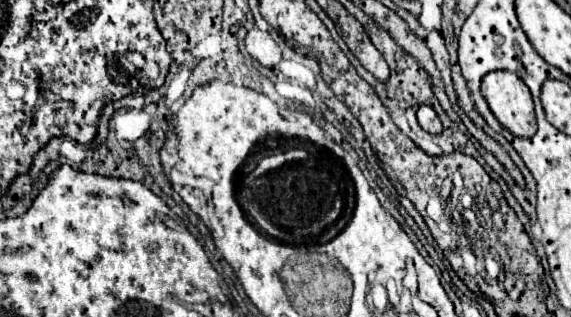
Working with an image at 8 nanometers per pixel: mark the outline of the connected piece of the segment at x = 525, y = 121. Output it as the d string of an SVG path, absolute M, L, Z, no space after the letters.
M508 70L488 72L480 90L500 126L512 136L532 138L536 134L532 96L528 86L516 74Z

